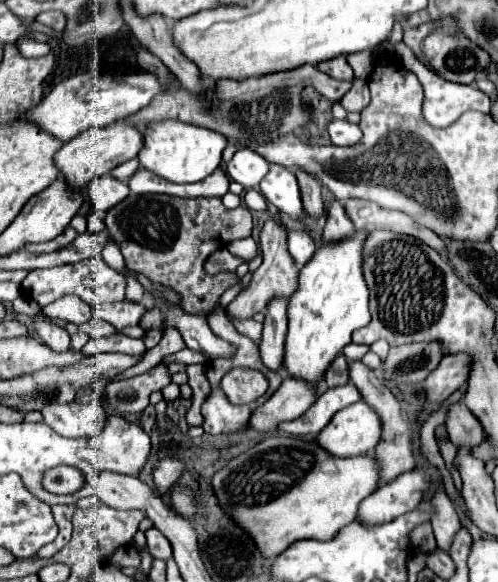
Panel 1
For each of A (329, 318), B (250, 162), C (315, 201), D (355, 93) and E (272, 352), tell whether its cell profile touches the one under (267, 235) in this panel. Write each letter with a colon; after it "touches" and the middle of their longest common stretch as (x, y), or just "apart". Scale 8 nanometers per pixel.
A: touches (297, 285)
B: apart
C: apart
D: apart
E: touches (273, 299)

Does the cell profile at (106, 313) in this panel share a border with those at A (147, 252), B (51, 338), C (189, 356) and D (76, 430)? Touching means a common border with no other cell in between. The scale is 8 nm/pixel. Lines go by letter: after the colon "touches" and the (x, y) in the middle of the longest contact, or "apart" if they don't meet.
A: apart
B: apart
C: apart
D: apart

